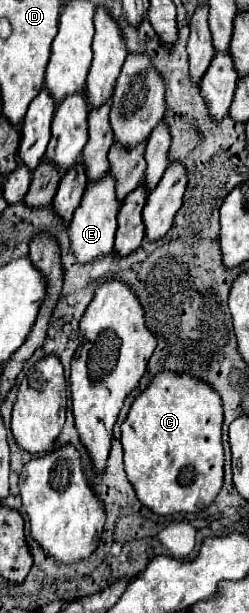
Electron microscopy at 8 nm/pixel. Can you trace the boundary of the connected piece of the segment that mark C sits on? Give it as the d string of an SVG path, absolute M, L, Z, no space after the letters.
M157 373L153 381L133 399L127 419L121 425L121 443L125 449L125 471L135 487L137 499L157 515L195 513L207 507L223 485L223 405L221 397L205 381L197 381L187 373Z

